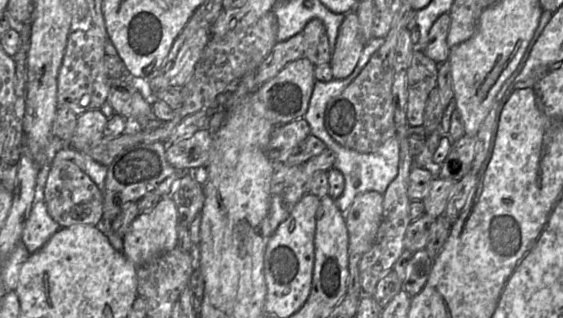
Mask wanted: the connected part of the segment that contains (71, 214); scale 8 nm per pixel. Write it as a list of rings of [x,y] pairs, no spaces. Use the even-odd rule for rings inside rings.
[[[51,159],[44,188],[47,211],[60,227],[99,225],[103,220],[103,196],[97,185],[70,161]]]

